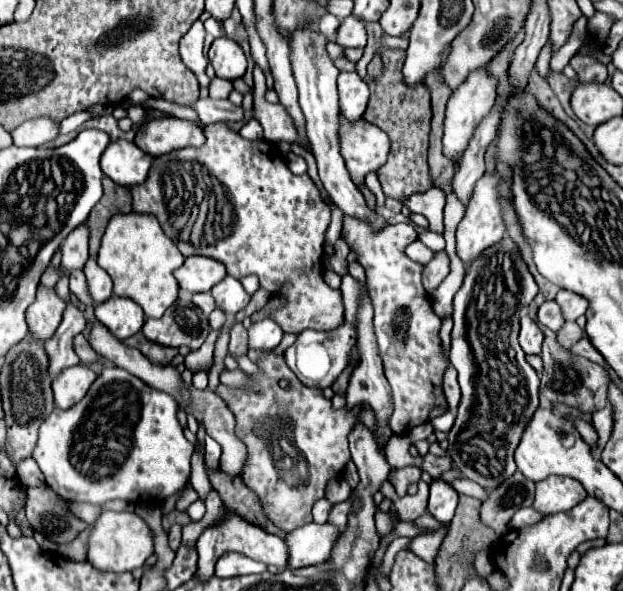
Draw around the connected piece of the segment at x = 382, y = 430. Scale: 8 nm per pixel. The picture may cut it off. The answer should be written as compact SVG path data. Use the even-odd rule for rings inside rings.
M365 301L363 309L361 309L361 323L357 325L357 335L359 335L359 351L361 351L361 365L355 369L353 377L349 379L348 388L346 391L346 405L347 410L351 410L354 406L360 403L370 404L371 409L377 415L377 429L373 433L375 439L379 445L383 445L383 441L387 437L391 437L391 429L387 423L389 413L391 413L391 393L389 393L389 385L387 385L387 379L383 375L383 365L381 365L381 359L377 355L377 343L375 343L375 335L373 335L373 307L371 307L371 301Z

